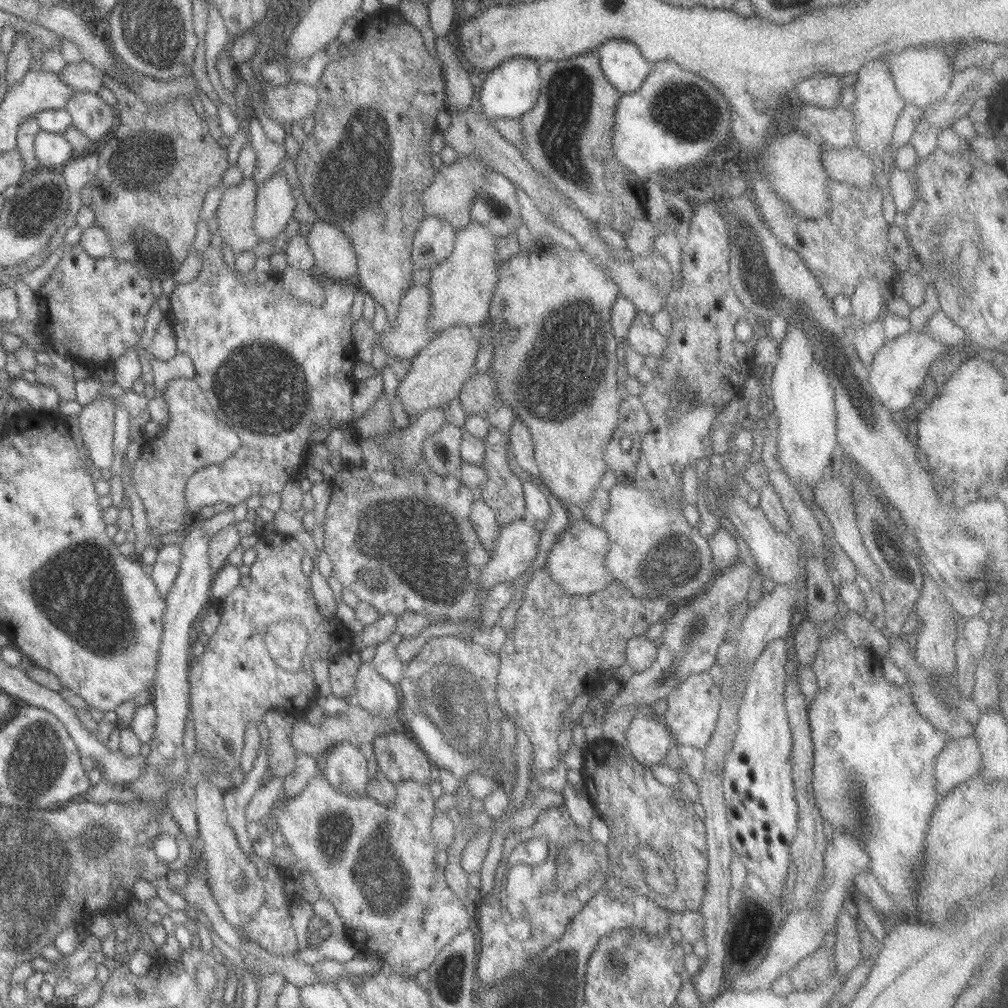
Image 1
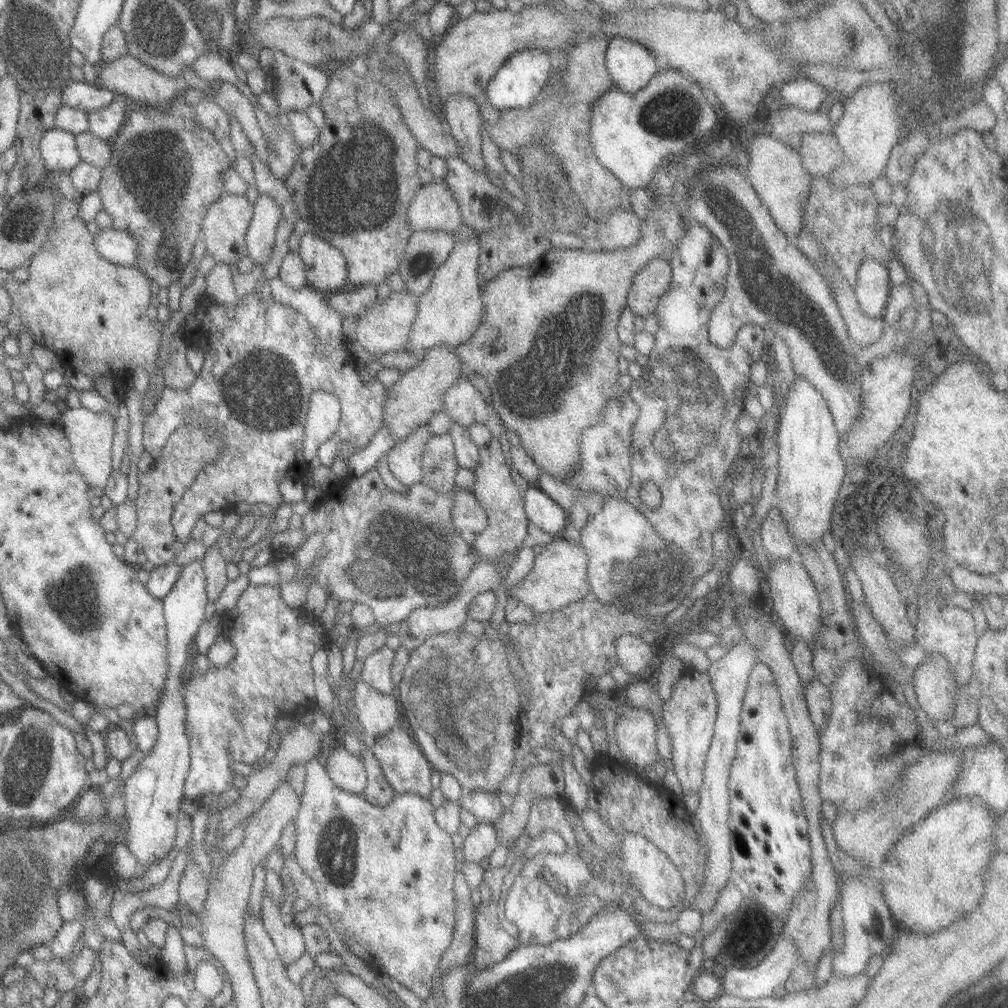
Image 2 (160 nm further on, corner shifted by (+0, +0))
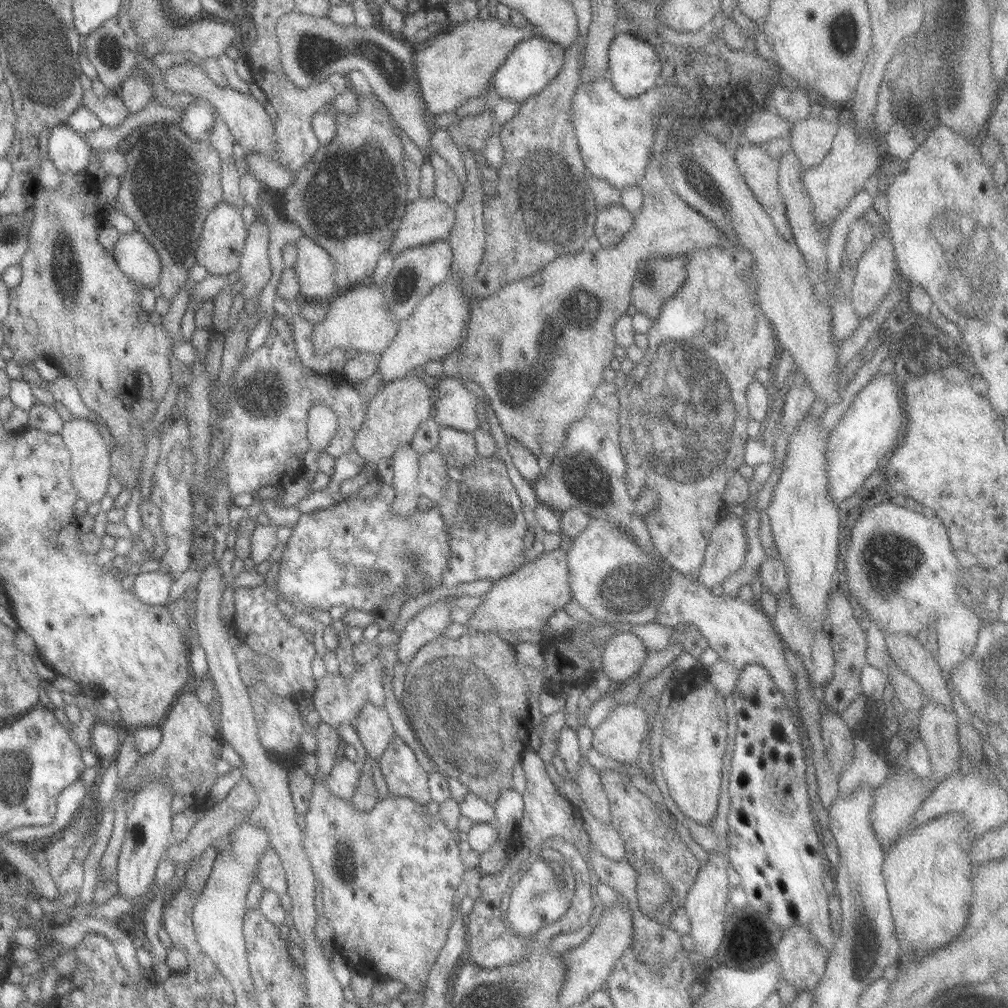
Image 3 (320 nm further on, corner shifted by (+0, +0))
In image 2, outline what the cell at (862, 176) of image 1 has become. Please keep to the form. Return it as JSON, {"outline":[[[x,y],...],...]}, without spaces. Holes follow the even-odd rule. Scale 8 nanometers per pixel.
{"outline":[[[802,133],[796,153],[811,177],[827,176],[844,159],[833,133]]]}

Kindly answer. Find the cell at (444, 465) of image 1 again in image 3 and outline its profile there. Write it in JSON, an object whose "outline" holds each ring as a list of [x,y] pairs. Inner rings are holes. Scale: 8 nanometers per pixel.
{"outline":[[[437,446],[419,455],[417,485],[420,495],[436,504],[443,496],[447,480],[447,466]]]}

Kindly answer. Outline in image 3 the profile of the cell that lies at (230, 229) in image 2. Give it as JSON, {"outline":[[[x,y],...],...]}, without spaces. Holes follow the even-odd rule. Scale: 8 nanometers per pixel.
{"outline":[[[222,200],[206,214],[197,239],[194,260],[206,270],[208,275],[227,275],[238,269],[240,253],[246,237],[246,229],[239,214],[239,210]]]}

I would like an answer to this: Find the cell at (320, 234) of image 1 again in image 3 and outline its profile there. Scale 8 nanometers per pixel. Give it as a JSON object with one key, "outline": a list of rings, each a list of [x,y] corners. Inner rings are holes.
{"outline":[[[305,236],[294,243],[297,260],[292,265],[298,284],[301,301],[325,301],[335,295],[337,289],[333,280],[333,261],[331,257]]]}

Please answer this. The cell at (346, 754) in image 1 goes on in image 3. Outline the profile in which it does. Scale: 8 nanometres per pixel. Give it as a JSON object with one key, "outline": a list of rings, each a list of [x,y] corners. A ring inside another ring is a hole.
{"outline":[[[340,754],[333,763],[333,768],[324,780],[328,791],[339,800],[349,801],[356,791],[359,778],[359,767]]]}

